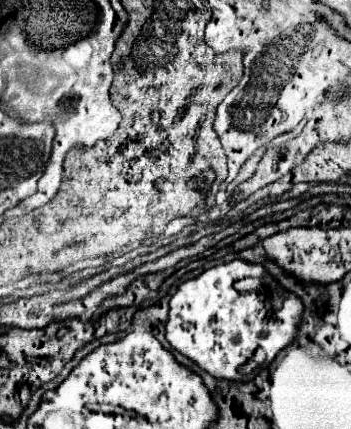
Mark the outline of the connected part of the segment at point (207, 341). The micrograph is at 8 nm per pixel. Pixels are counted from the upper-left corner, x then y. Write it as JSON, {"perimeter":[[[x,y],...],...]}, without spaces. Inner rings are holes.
{"perimeter":[[[235,259],[231,263],[207,269],[199,277],[181,283],[169,301],[169,321],[165,326],[165,337],[172,349],[197,363],[199,369],[211,373],[215,379],[227,381],[231,385],[241,383],[241,369],[247,361],[253,359],[257,349],[263,349],[267,365],[275,361],[275,357],[287,345],[295,343],[305,305],[297,295],[285,293],[285,305],[273,309],[273,291],[269,287],[263,285],[247,293],[237,293],[237,289],[233,287],[233,283],[239,279],[261,275],[267,275],[267,269],[261,263]],[[197,319],[199,321],[196,326],[193,324],[188,329],[183,326],[183,323]]]}

